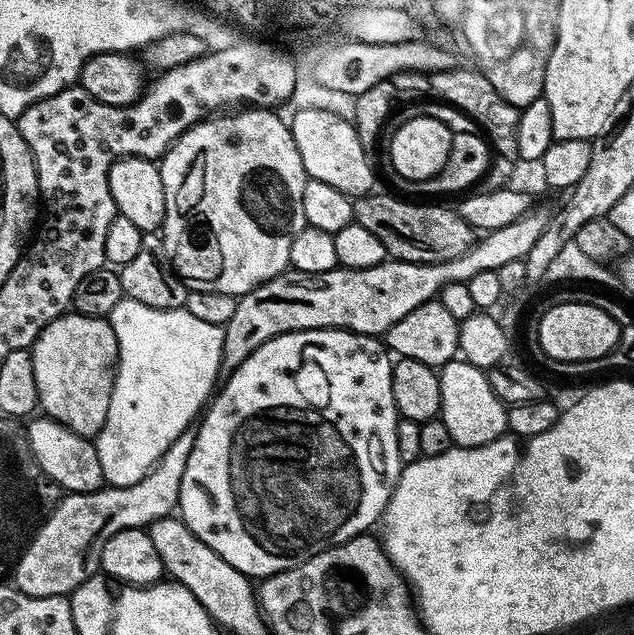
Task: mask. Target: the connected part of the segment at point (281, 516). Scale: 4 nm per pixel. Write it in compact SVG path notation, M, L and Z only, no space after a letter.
M310 328L304 332L286 332L257 346L257 350L253 350L253 354L249 354L249 358L245 358L245 362L241 362L241 366L237 366L237 370L222 381L221 387L202 413L201 423L195 432L193 454L189 454L189 462L185 462L185 478L181 478L177 512L183 523L189 526L189 530L193 530L197 538L201 538L201 542L205 542L205 546L221 554L221 558L225 558L229 566L250 578L266 578L289 570L327 548L344 544L354 536L364 535L374 524L376 527L387 510L387 503L391 501L391 494L401 471L397 450L397 426L401 417L395 411L392 367L392 357L382 339L360 336L357 332L341 328Z

